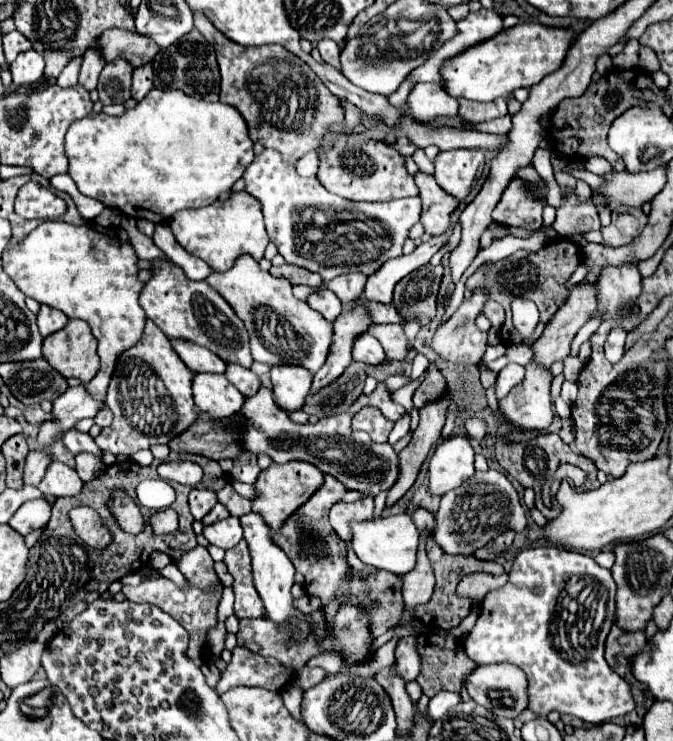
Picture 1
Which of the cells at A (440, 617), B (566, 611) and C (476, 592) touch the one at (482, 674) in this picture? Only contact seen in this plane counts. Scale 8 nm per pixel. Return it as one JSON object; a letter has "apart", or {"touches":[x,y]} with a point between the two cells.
{"A":"apart","B":{"touches":[516,667]},"C":"apart"}

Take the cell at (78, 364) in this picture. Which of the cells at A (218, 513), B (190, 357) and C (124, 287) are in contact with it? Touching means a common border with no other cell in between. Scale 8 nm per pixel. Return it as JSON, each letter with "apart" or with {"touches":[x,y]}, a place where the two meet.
{"A":"apart","B":"apart","C":{"touches":[97,345]}}

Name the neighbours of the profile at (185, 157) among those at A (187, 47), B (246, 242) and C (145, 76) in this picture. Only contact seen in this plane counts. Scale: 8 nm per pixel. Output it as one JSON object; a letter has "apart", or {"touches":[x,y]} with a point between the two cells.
{"A":{"touches":[185,94]},"B":{"touches":[191,208]},"C":{"touches":[145,95]}}

